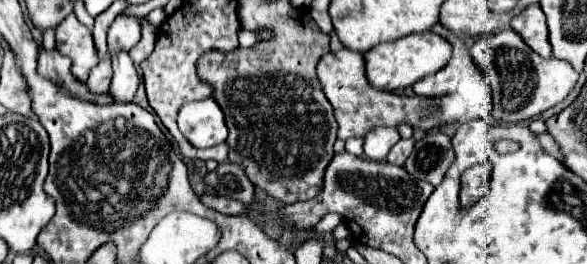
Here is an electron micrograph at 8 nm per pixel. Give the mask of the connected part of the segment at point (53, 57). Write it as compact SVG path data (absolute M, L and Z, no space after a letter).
M43 48L43 52L39 54L39 68L37 70L39 70L41 76L61 84L63 88L67 88L71 94L75 94L79 98L85 98L85 100L91 100L91 102L101 102L101 104L111 102L109 94L101 94L101 96L91 94L85 84L77 82L69 72L69 58L61 56L57 50L45 50Z

